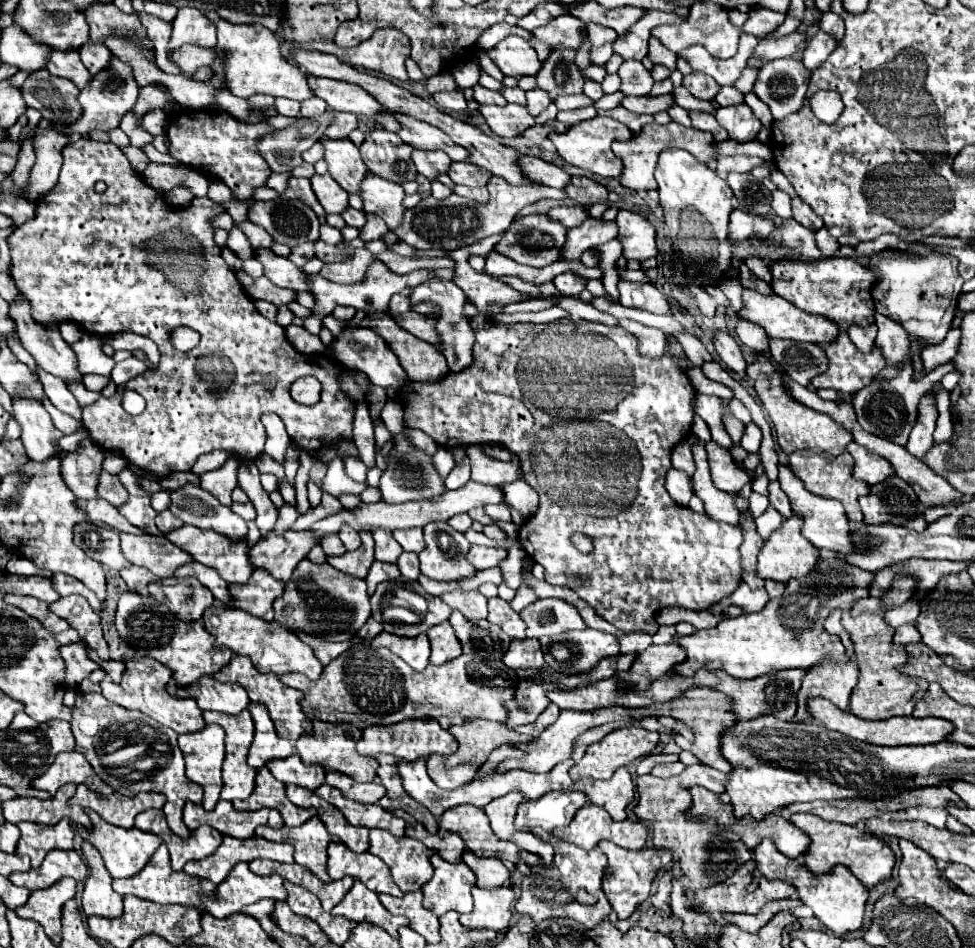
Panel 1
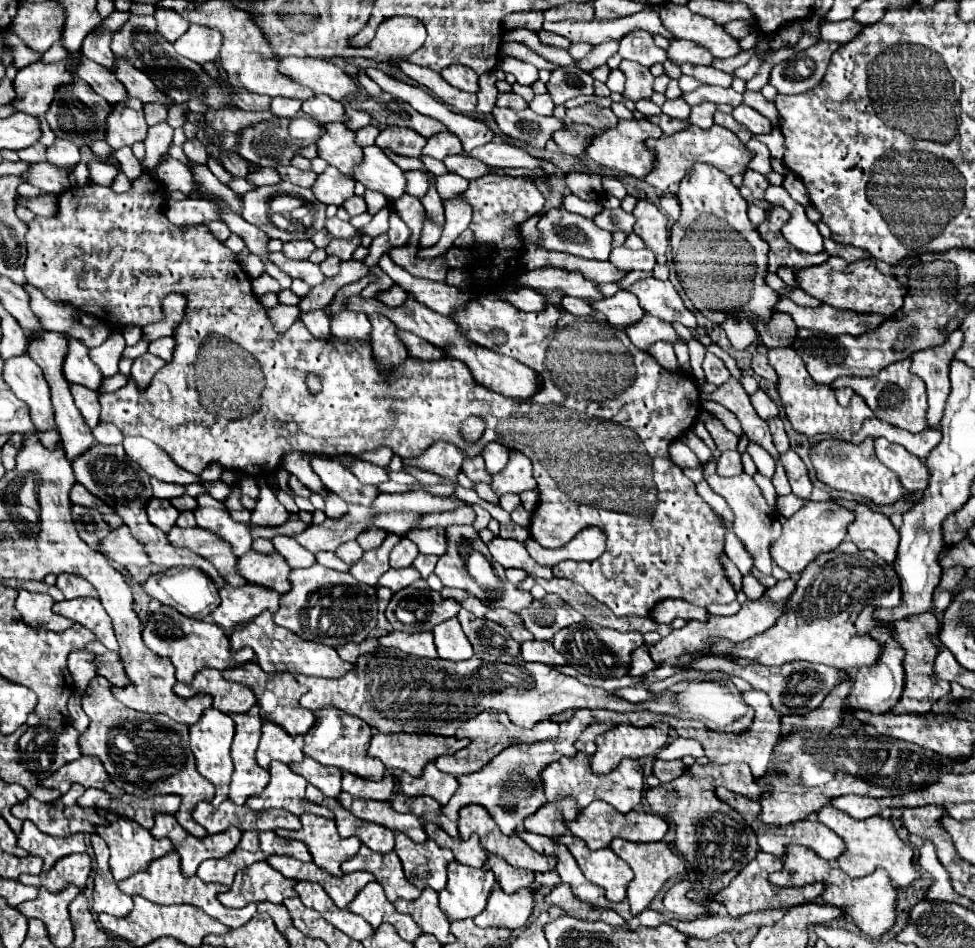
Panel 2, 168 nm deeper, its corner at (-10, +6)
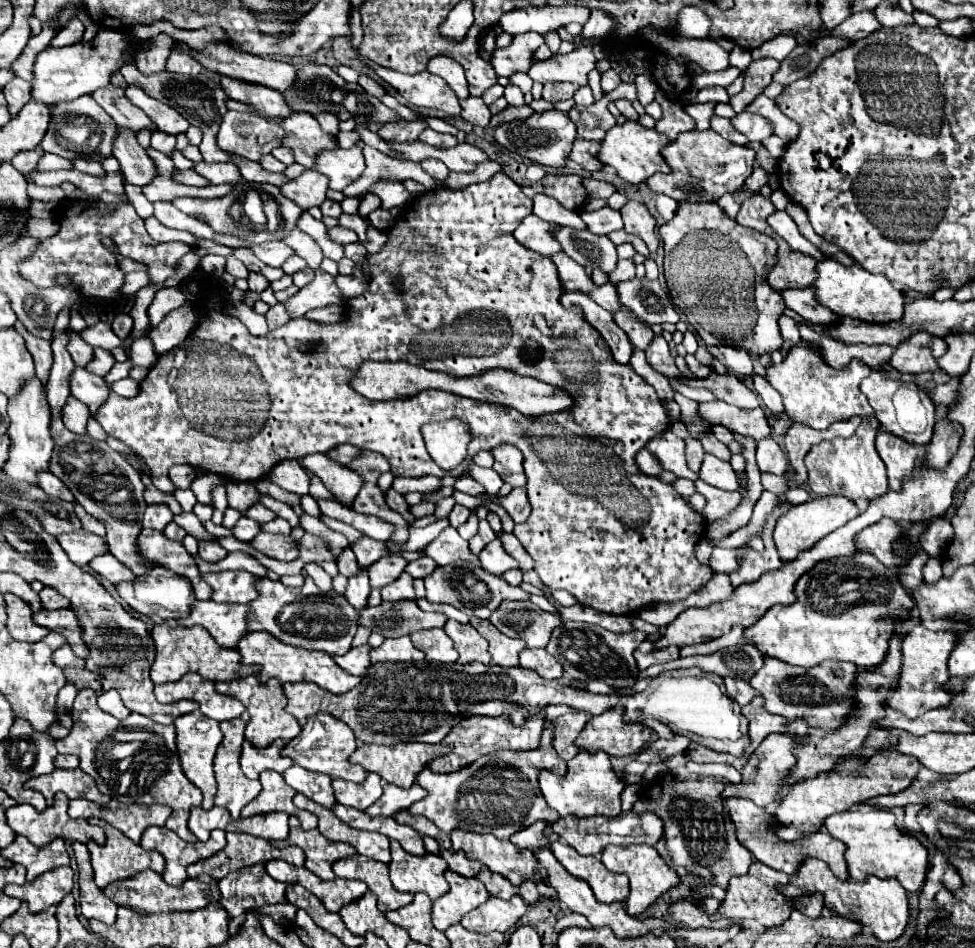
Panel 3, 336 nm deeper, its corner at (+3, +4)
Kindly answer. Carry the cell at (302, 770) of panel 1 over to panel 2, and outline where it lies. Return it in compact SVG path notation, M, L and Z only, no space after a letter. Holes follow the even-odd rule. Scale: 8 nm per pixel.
M305 758L299 764L291 764L291 770L303 776L309 784L319 788L327 798L337 798L341 794L341 774L339 768L327 768L311 758Z

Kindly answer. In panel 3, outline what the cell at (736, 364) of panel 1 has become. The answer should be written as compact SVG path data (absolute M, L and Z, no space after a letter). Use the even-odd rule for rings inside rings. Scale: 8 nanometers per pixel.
M754 376L754 390L758 392L758 396L762 398L762 402L772 410L772 412L782 412L784 406L782 406L782 400L780 400L780 394L772 388L772 384L764 378L764 376Z

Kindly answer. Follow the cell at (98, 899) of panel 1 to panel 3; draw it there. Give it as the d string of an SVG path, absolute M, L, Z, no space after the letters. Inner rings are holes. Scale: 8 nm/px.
M74 842L72 850L76 854L78 876L80 876L78 878L78 884L80 884L80 914L84 918L96 918L96 920L100 920L108 926L114 924L118 906L114 902L110 902L110 898L106 898L106 894L96 886L86 844Z

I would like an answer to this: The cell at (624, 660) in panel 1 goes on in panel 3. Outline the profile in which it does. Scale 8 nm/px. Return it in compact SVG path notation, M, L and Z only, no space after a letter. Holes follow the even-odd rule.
M644 640L638 650L634 650L634 658L640 670L646 670L652 664L660 664L660 662L668 662L668 660L676 660L678 658L678 648L676 646L668 646L662 650L654 650L652 642Z

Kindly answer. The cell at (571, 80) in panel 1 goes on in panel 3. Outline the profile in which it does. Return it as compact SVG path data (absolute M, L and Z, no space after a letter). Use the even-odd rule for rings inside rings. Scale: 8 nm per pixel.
M548 82L544 84L544 92L542 92L542 98L548 100L548 102L558 102L558 100L568 100L576 94L580 86L574 86L574 84L566 84L566 82Z

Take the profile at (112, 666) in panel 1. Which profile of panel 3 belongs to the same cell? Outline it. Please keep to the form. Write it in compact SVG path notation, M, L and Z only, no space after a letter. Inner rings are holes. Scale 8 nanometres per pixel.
M64 644L62 648L58 648L52 656L52 662L58 664L66 678L72 680L76 684L76 688L94 688L94 690L100 690L100 676L96 672L90 672L86 668L86 662L82 658L78 658L72 650L70 650L70 644Z

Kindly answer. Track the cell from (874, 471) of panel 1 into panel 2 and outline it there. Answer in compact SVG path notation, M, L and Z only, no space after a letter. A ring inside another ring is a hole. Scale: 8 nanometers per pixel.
M885 438L875 440L875 452L879 460L891 468L907 492L923 492L929 484L929 472L921 458L911 454L901 444L891 444Z

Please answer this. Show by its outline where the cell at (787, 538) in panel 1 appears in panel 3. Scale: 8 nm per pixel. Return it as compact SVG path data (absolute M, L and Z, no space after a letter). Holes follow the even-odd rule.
M826 496L826 498L814 498L804 504L788 508L786 514L780 516L776 528L774 528L774 544L780 554L782 562L792 562L798 558L798 554L810 550L818 540L822 540L826 534L834 532L836 528L844 526L848 520L858 516L858 508L854 506L852 500L844 496Z

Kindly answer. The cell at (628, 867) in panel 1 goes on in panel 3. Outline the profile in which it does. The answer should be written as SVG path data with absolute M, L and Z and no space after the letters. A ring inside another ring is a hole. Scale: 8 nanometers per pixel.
M630 844L630 846L606 846L602 850L602 862L610 872L622 872L630 878L630 894L626 898L626 912L630 916L642 914L656 898L668 892L672 886L680 882L678 874L662 860L662 856L646 844Z

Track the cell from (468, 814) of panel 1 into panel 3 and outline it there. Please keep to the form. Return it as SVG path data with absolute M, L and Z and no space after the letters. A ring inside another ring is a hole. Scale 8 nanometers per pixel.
M452 830L452 848L464 850L470 860L478 860L492 872L506 876L512 884L536 878L536 856L528 850L518 850L510 840L498 840L492 834L476 834Z

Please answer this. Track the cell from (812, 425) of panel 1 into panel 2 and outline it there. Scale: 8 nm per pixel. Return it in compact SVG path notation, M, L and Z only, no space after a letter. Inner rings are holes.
M793 348L767 350L767 358L769 358L769 364L779 374L779 394L781 394L781 402L787 412L787 418L793 424L793 428L797 432L805 434L807 438L811 438L815 434L831 434L837 440L849 440L861 428L863 420L873 416L871 408L865 404L865 400L859 394L853 394L851 402L847 406L841 406L837 402L835 390L831 386L823 386L823 384L817 384L815 380L811 380L803 360L799 358L799 354Z

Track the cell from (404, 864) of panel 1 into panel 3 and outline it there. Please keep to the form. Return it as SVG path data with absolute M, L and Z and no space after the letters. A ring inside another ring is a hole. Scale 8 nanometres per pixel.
M390 840L390 848L392 848L390 880L396 890L410 894L424 892L432 900L448 892L448 884L444 880L446 862L442 856L434 856L434 854L410 856L394 840Z

